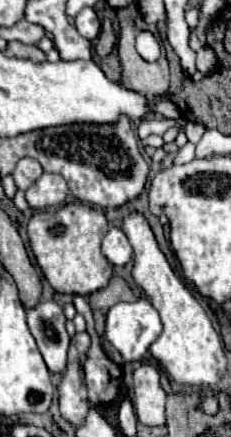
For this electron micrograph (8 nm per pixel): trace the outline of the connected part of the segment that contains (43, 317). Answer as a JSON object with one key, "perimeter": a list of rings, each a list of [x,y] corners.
{"perimeter":[[[42,300],[36,308],[28,310],[28,328],[38,344],[38,350],[52,374],[66,372],[66,354],[70,336],[66,332],[66,316],[56,302]]]}

